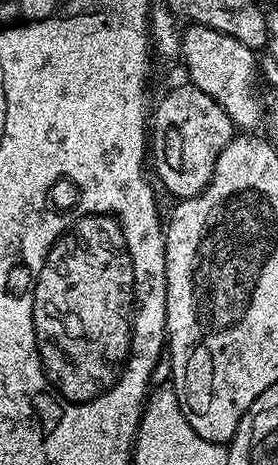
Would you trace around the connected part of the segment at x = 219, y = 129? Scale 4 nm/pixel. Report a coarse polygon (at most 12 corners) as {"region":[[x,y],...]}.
{"region":[[201,89],[153,107],[153,175],[172,200],[197,197],[237,134]]}

